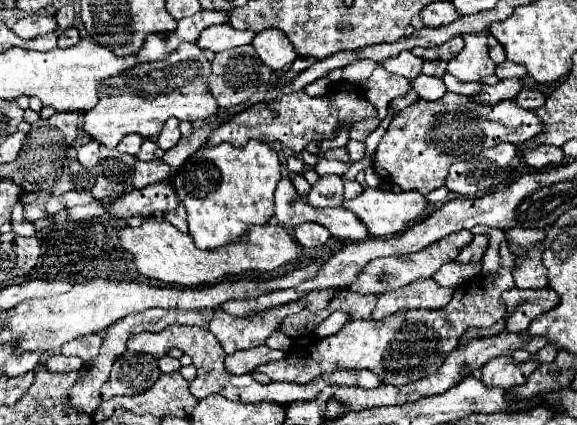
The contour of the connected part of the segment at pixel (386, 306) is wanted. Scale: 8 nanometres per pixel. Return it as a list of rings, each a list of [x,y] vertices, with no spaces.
[[[433,278],[415,280],[401,290],[383,292],[373,310],[373,320],[383,320],[395,312],[409,308],[443,308],[451,300],[451,296],[453,290],[437,286]]]

